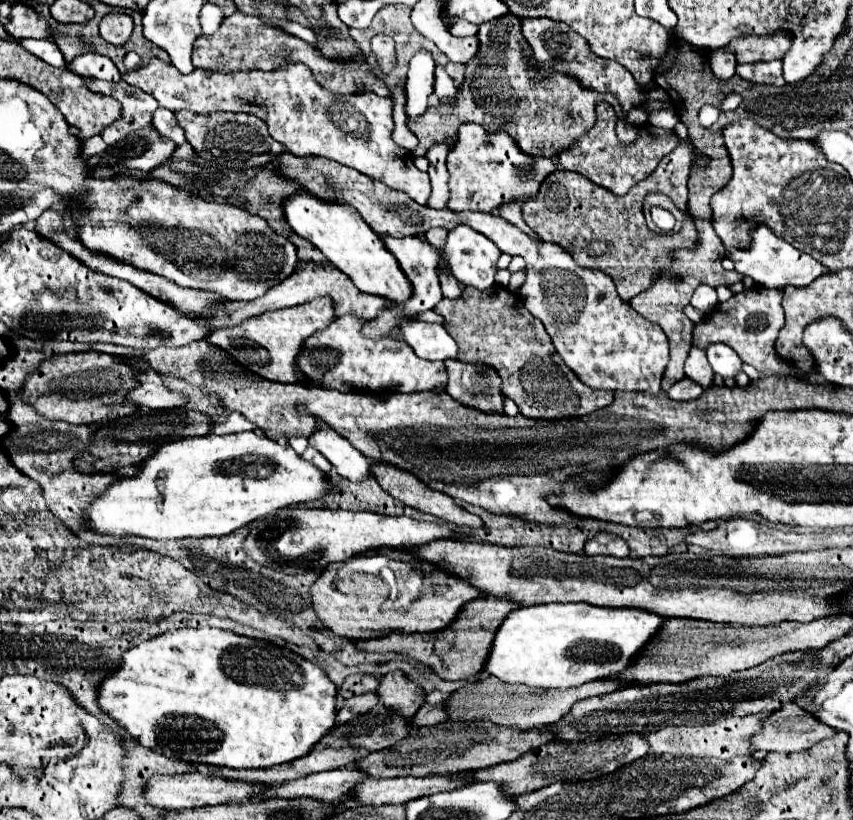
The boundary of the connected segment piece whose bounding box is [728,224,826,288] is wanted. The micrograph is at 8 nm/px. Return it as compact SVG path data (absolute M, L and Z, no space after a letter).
M754 224L748 248L728 248L728 256L734 260L736 272L750 276L756 284L766 286L766 288L784 288L788 284L804 286L804 284L810 284L812 280L816 280L818 276L822 276L826 272L826 266L812 260L808 254L796 250L792 244L788 244L786 240L776 236L764 224Z

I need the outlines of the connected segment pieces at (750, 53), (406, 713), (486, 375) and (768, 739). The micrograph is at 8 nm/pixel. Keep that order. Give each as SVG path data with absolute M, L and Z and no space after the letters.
M776 30L764 36L744 34L744 38L734 38L728 44L728 50L736 54L738 64L756 64L782 58L790 46L792 46L792 34L786 30Z
M402 672L384 676L376 694L380 702L388 706L388 710L396 710L402 718L412 718L416 710L424 704L424 696L426 696L420 684L406 680Z
M444 360L448 372L446 392L460 404L472 406L474 410L484 412L504 412L504 394L502 394L502 378L492 370L492 366L484 366L482 362L460 362Z
M788 704L762 718L762 730L750 738L750 750L800 752L832 734L834 728L814 720L810 712L796 704Z

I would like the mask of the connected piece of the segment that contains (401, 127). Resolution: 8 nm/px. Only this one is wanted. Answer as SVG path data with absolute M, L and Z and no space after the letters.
M398 92L396 98L394 98L394 132L392 132L392 138L398 146L402 148L408 148L410 152L416 150L418 146L418 138L414 132L408 130L406 126L406 114L404 114L404 92Z

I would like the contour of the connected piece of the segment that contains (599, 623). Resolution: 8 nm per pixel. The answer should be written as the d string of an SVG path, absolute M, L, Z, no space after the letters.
M584 602L516 608L504 618L500 628L496 630L490 654L484 662L484 672L498 678L500 682L524 684L530 688L560 690L560 688L580 686L584 682L608 678L612 674L622 672L638 654L638 650L650 640L650 636L658 632L660 624L662 624L662 616L650 614L646 610L600 608L600 606L590 606Z

